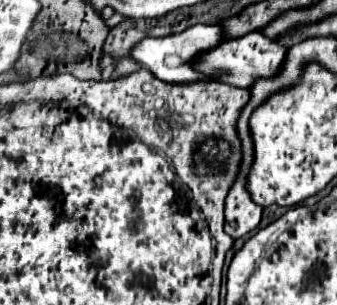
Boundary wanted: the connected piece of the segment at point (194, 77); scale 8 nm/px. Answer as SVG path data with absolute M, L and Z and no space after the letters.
M192 25L188 29L184 29L182 33L174 33L168 37L146 37L142 41L138 41L134 45L134 49L130 49L130 59L134 59L136 63L140 63L142 67L146 67L154 77L162 79L162 81L170 81L170 83L190 83L190 81L208 81L210 77L198 73L192 69L194 57L210 47L216 47L222 43L222 29L220 25Z

